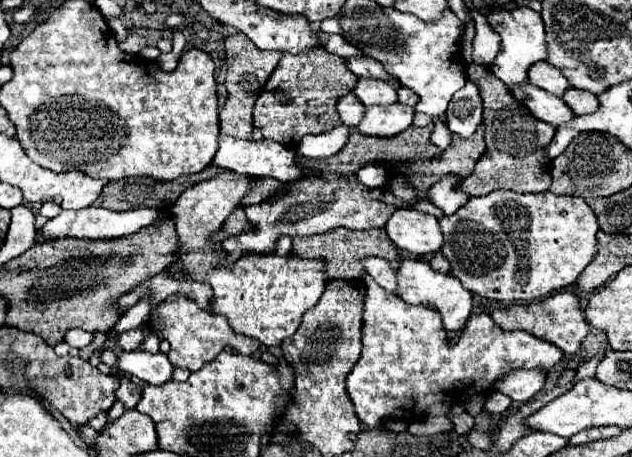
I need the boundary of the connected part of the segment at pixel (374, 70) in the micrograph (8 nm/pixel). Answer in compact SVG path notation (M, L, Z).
M358 57L358 59L348 59L348 67L352 69L352 73L356 73L358 77L366 77L366 79L380 79L380 81L388 81L388 83L398 83L398 79L394 79L392 75L388 75L384 71L384 65L372 57Z

